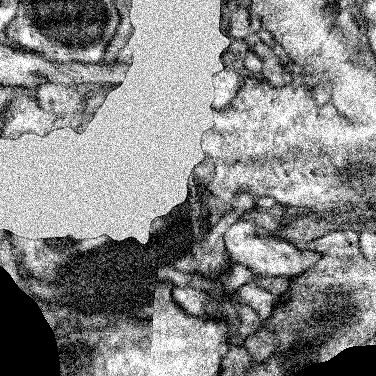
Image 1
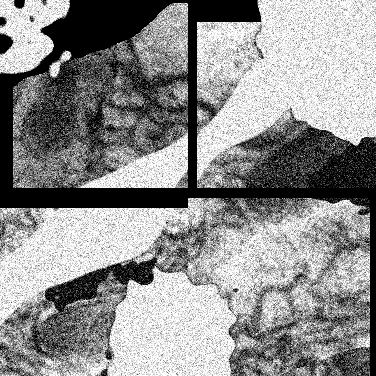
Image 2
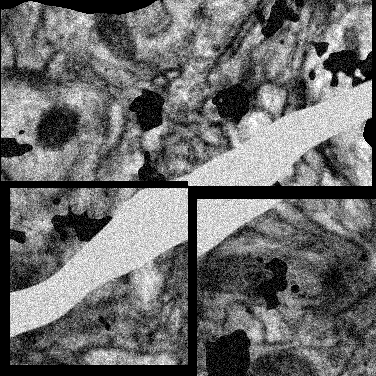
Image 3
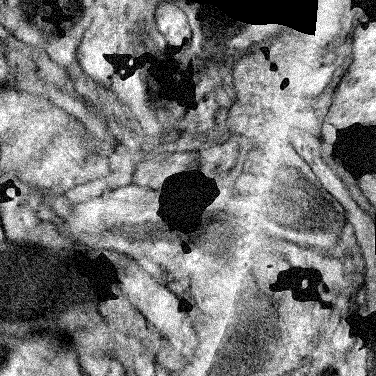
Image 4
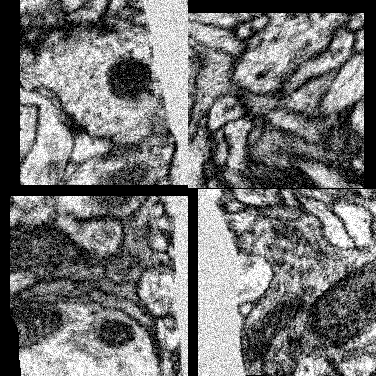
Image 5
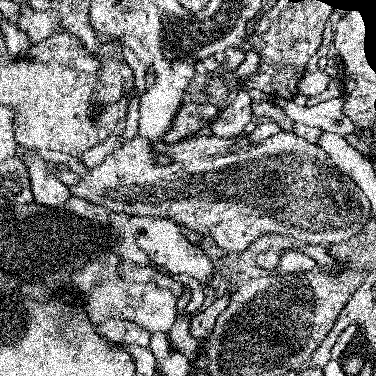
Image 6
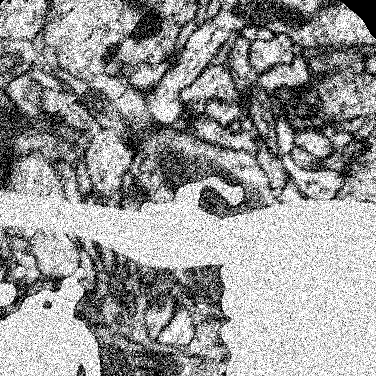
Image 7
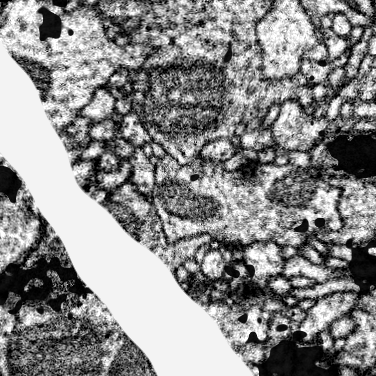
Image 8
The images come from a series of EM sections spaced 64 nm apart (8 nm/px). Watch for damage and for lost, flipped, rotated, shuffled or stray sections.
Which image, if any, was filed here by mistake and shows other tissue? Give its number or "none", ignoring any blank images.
8

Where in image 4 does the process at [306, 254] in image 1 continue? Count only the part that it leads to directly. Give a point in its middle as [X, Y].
[169, 314]

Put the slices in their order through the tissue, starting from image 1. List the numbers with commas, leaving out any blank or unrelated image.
1, 2, 4, 6, 7, 3, 5

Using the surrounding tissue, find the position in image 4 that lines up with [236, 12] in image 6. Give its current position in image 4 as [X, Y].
[222, 51]

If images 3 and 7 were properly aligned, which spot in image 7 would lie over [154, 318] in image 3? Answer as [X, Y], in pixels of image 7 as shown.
[100, 181]

